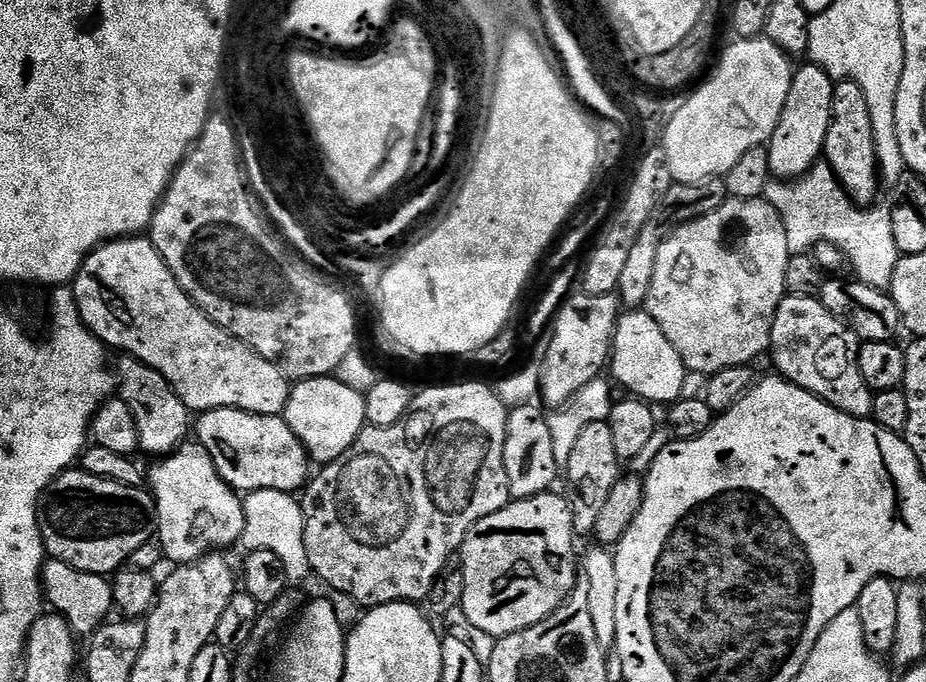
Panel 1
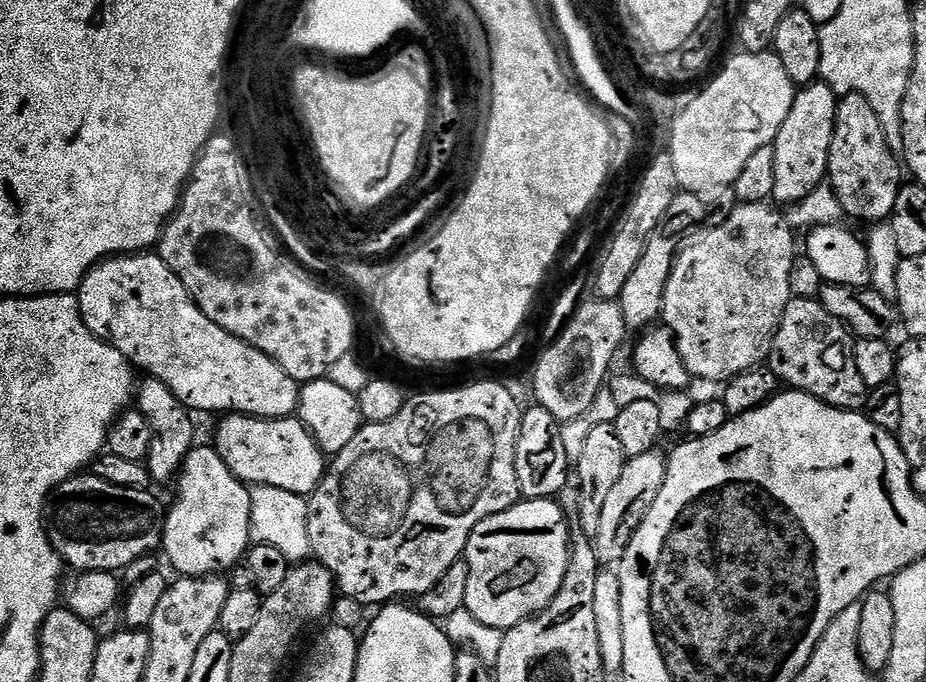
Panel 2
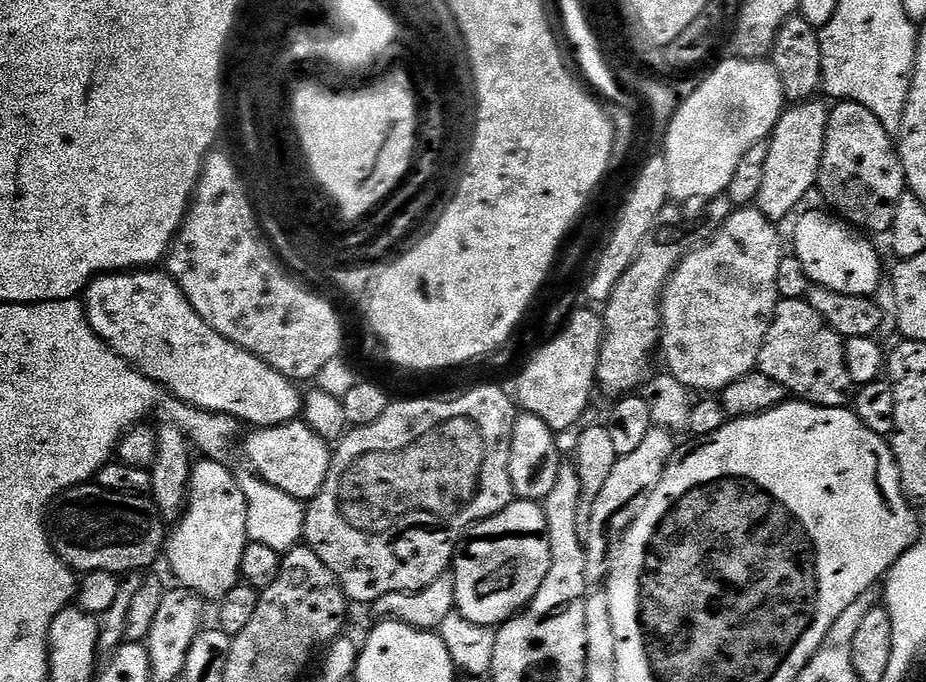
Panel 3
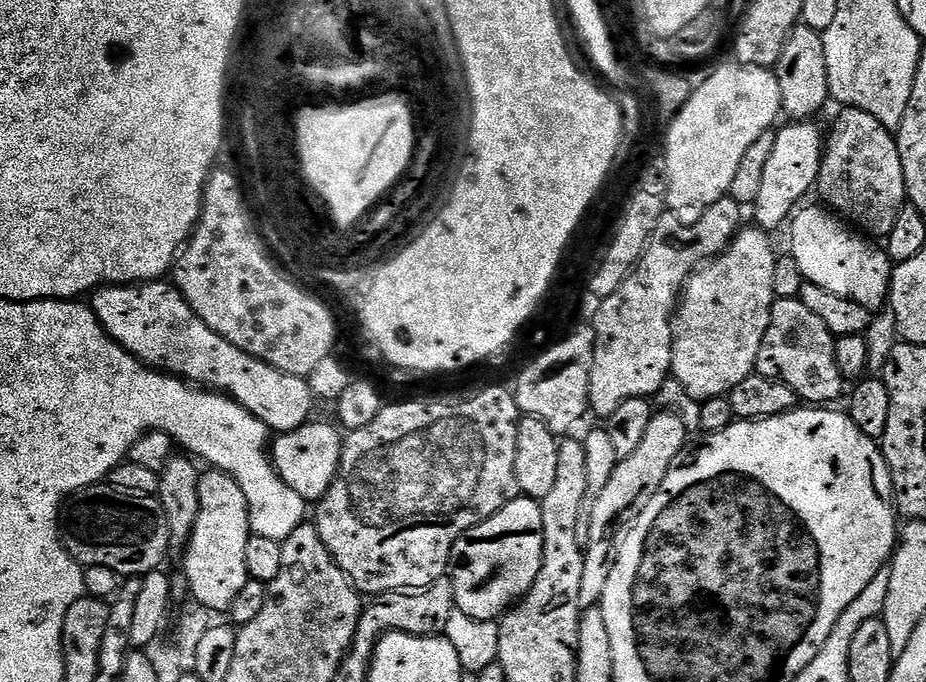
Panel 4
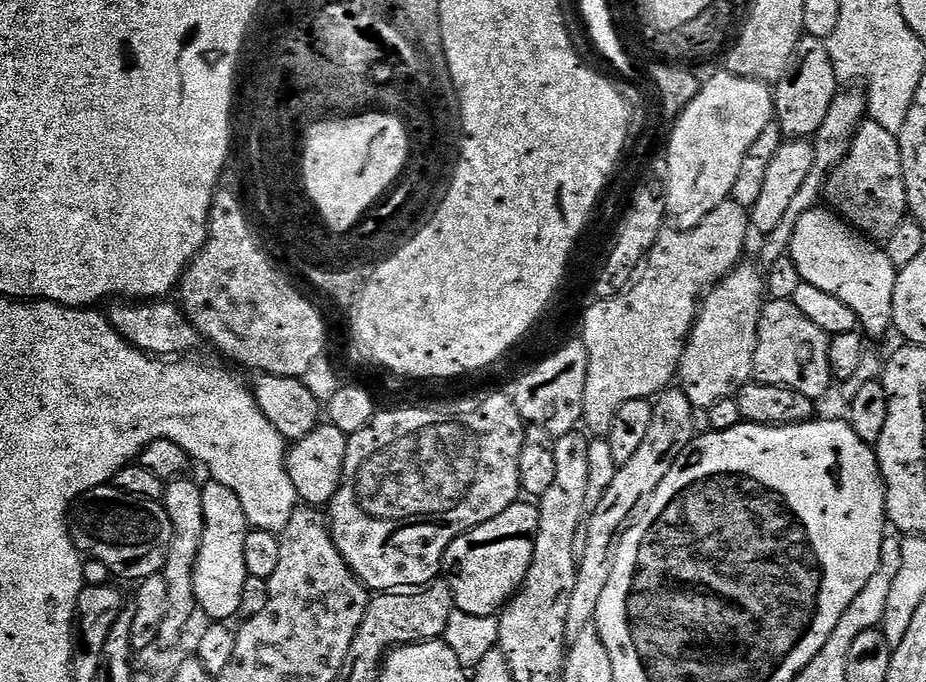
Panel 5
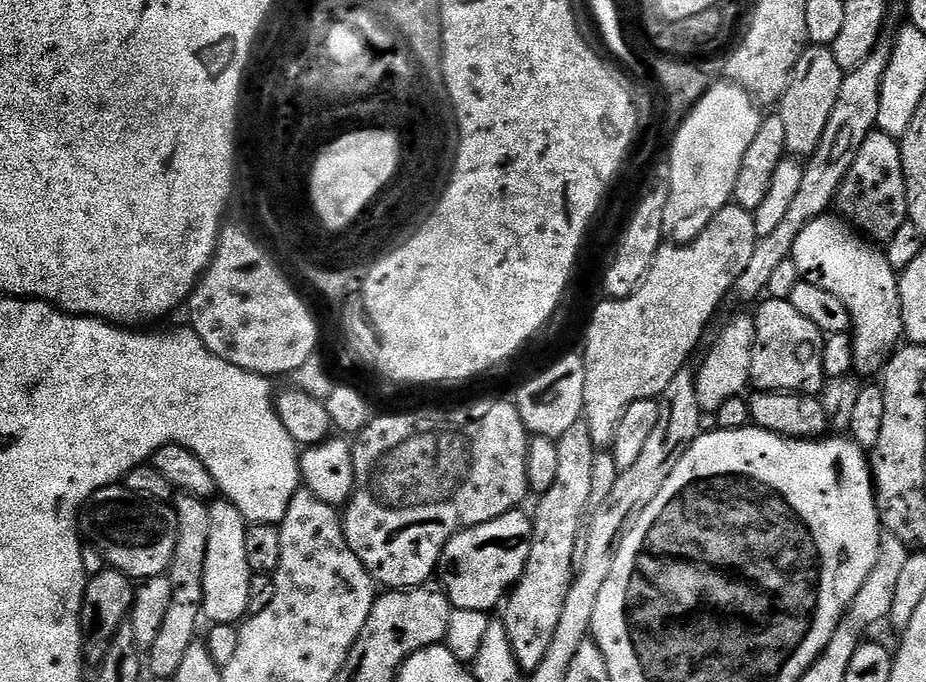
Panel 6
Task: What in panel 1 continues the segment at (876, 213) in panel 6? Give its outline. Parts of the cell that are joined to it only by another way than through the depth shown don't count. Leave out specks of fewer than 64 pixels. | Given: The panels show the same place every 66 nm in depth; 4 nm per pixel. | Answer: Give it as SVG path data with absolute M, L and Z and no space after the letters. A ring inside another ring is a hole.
M842 80L836 84L832 103L832 121L826 134L823 159L832 168L844 192L856 204L868 206L873 203L876 191L882 185L882 173L878 167L874 130L870 118L870 102L862 94L862 86L853 80Z

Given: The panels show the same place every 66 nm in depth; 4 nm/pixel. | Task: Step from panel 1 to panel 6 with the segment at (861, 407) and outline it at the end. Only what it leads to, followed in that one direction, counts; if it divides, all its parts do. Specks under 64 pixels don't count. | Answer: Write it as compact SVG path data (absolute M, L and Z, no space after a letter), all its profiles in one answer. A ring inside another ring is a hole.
M764 298L759 301L760 309L754 312L756 333L750 358L750 384L762 392L819 393L826 377L822 370L822 346L825 333L802 318L788 300Z

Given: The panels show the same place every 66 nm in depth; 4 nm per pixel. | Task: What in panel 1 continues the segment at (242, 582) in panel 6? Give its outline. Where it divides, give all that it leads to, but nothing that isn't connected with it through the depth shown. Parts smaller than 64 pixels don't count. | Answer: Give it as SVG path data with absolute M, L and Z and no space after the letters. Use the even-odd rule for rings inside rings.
M185 442L176 449L170 456L157 459L156 464L147 473L146 480L150 485L150 491L152 497L156 499L156 527L158 529L158 543L161 548L164 549L164 555L169 561L173 560L173 565L179 566L182 564L193 564L196 560L201 560L206 555L215 553L217 550L224 550L227 544L232 544L241 539L244 534L244 506L245 501L238 495L236 489L232 488L222 478L222 474L218 474L218 470L214 466L214 458L210 458L210 454L207 452L199 442Z

